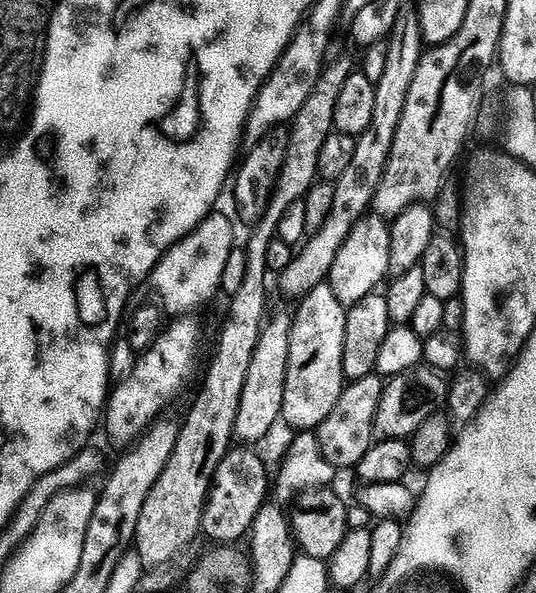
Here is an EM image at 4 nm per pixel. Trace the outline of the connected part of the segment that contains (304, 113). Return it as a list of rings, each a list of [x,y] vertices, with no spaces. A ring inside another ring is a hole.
[[[316,85],[316,88],[312,90],[310,99],[306,99],[306,103],[302,103],[298,115],[292,118],[284,165],[280,169],[275,189],[272,190],[271,197],[263,206],[260,215],[264,233],[268,233],[270,227],[274,227],[272,226],[274,221],[280,225],[282,215],[286,215],[286,207],[290,207],[290,203],[295,201],[304,200],[320,177],[318,155],[322,155],[322,147],[326,143],[326,139],[334,131],[335,107],[338,104],[338,97],[339,95],[336,94],[336,89],[332,89],[332,85]]]

